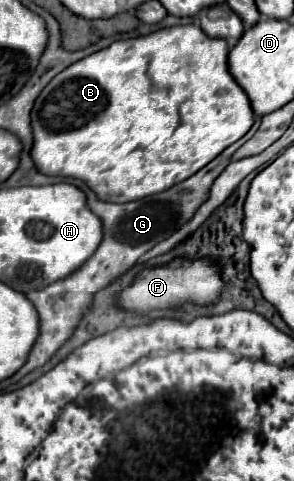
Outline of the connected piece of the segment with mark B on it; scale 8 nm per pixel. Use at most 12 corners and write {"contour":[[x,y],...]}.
{"contour":[[166,27],[66,67],[40,173],[166,191],[252,127],[226,41]]}

